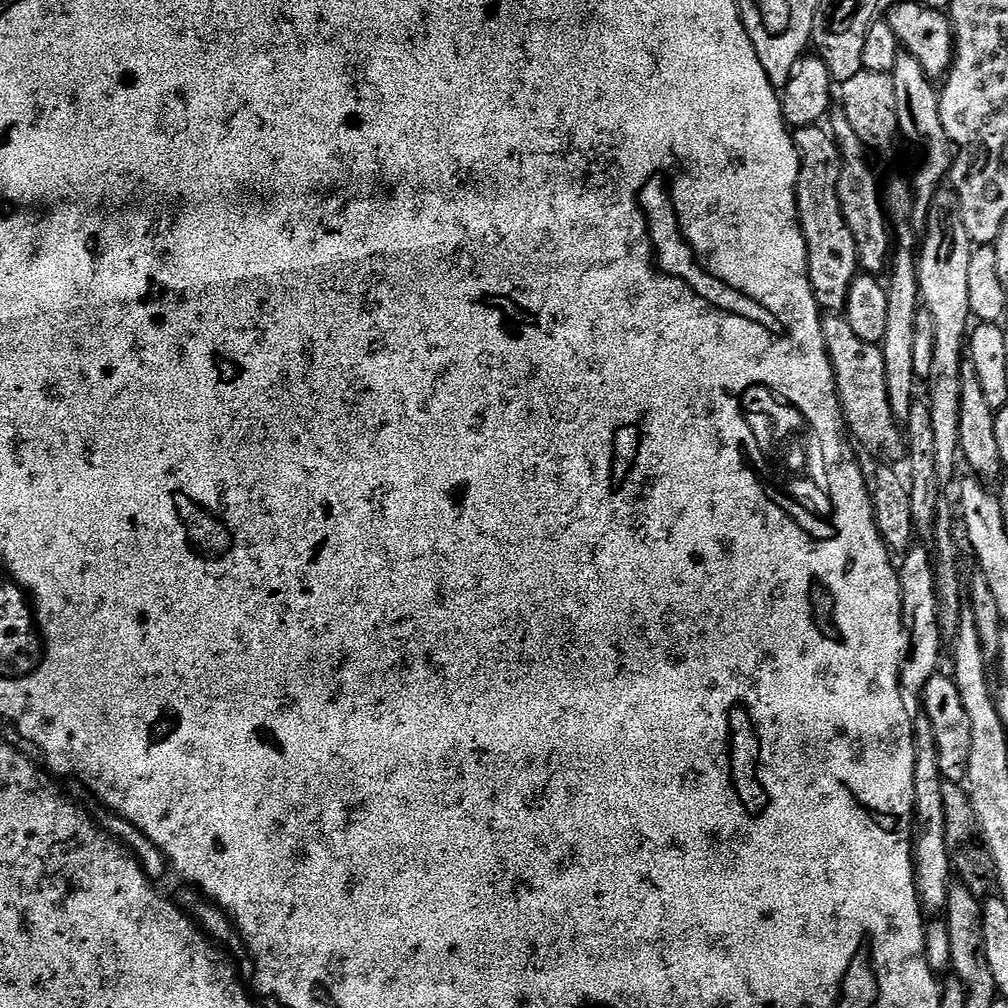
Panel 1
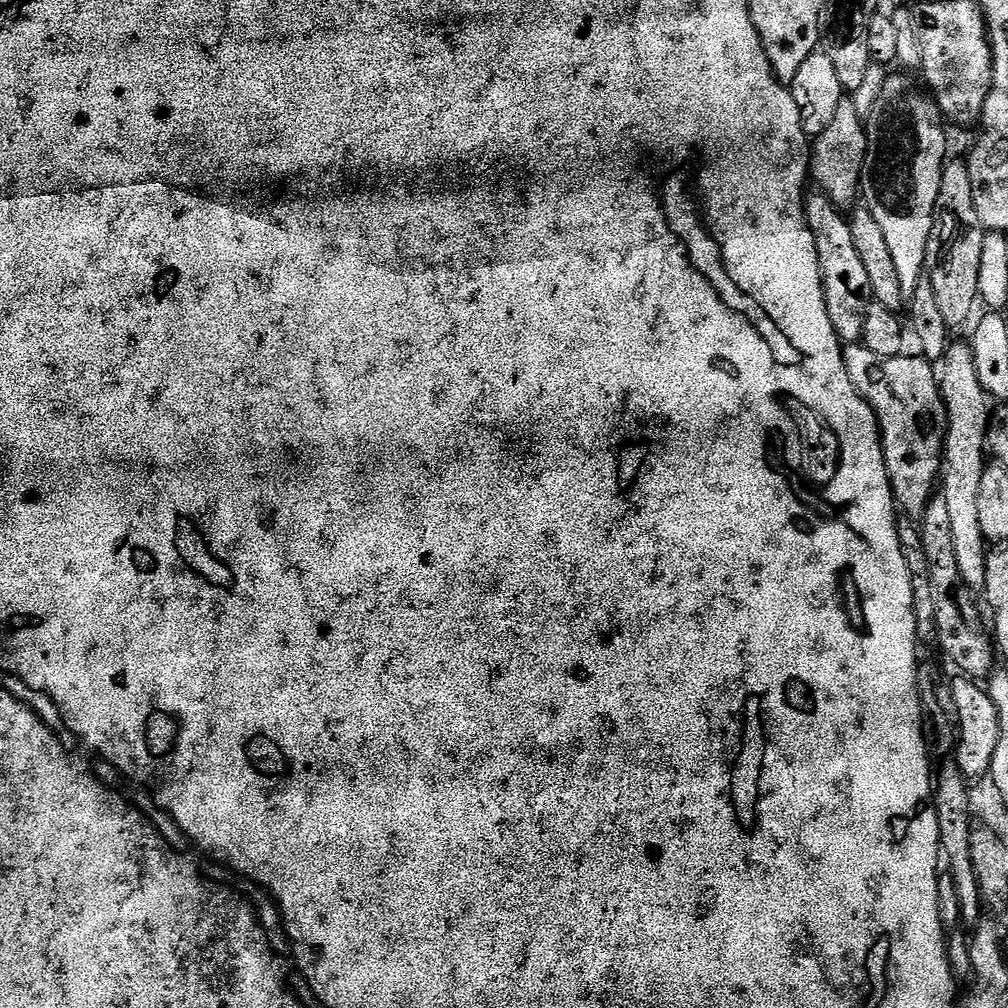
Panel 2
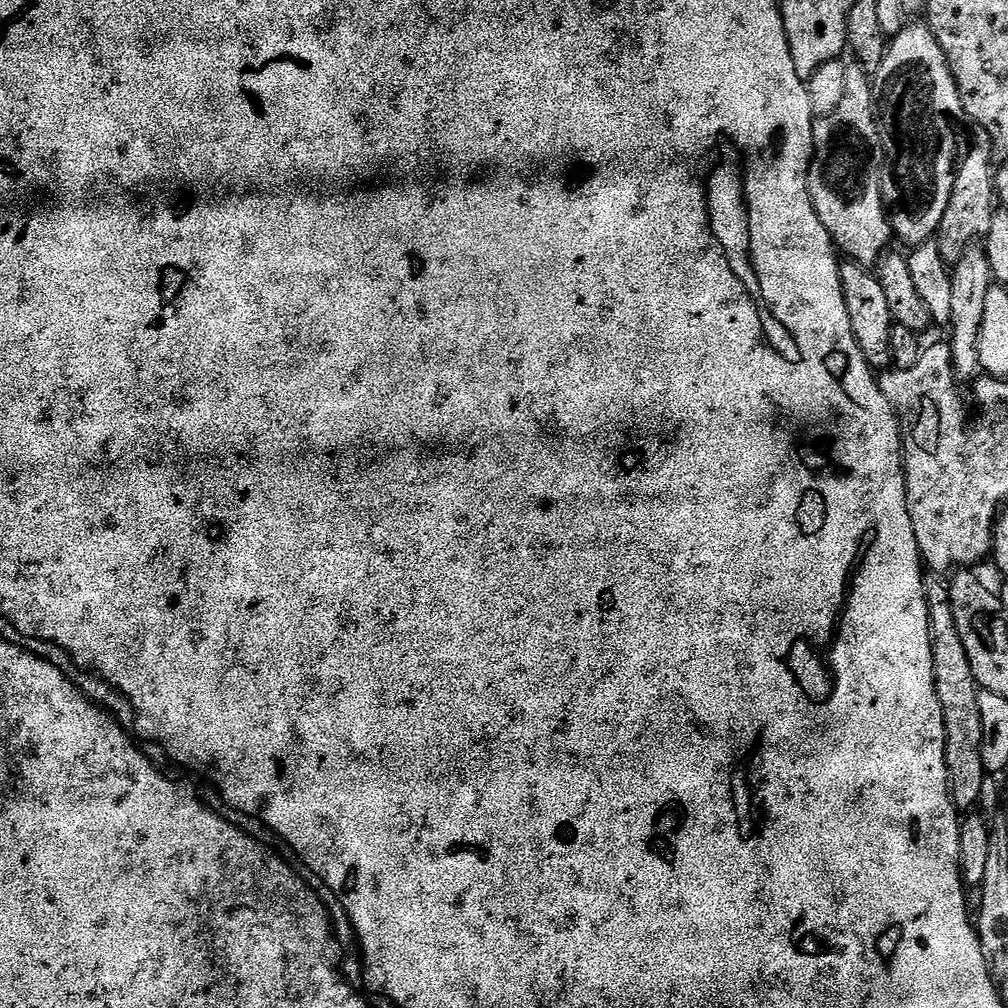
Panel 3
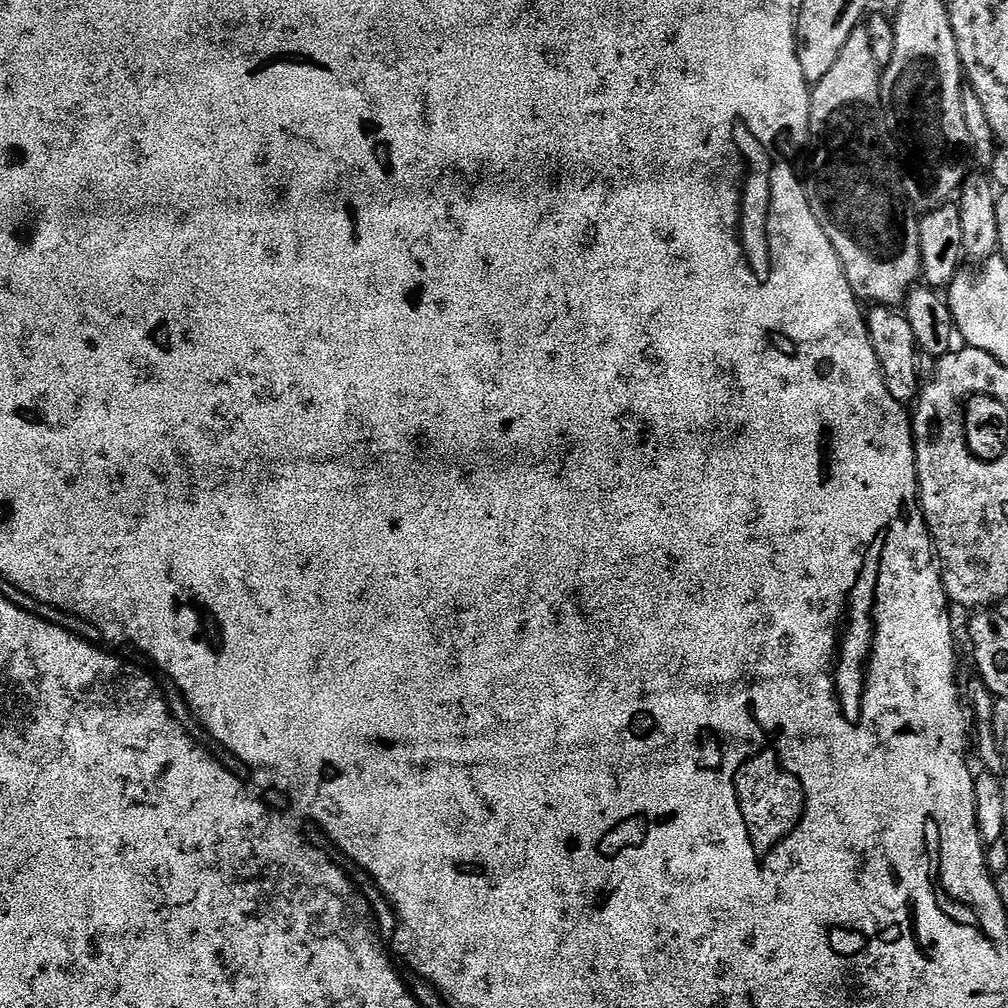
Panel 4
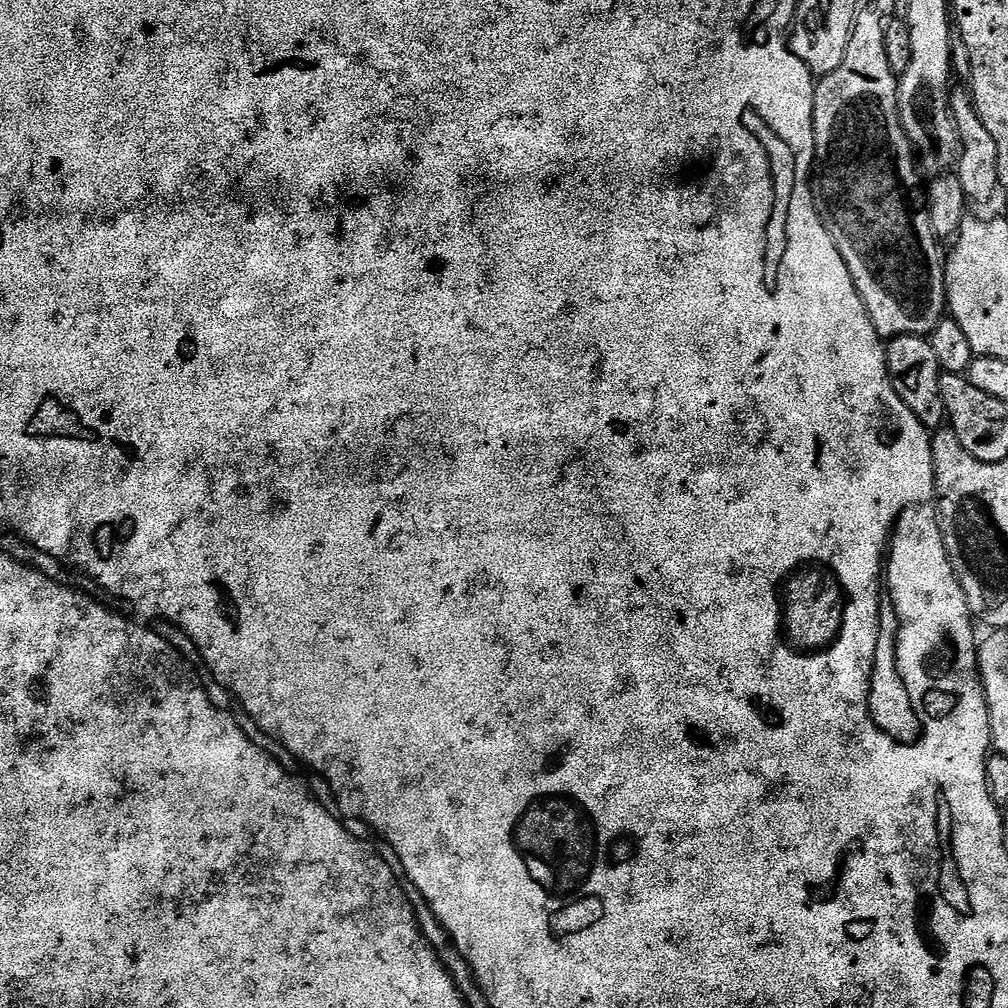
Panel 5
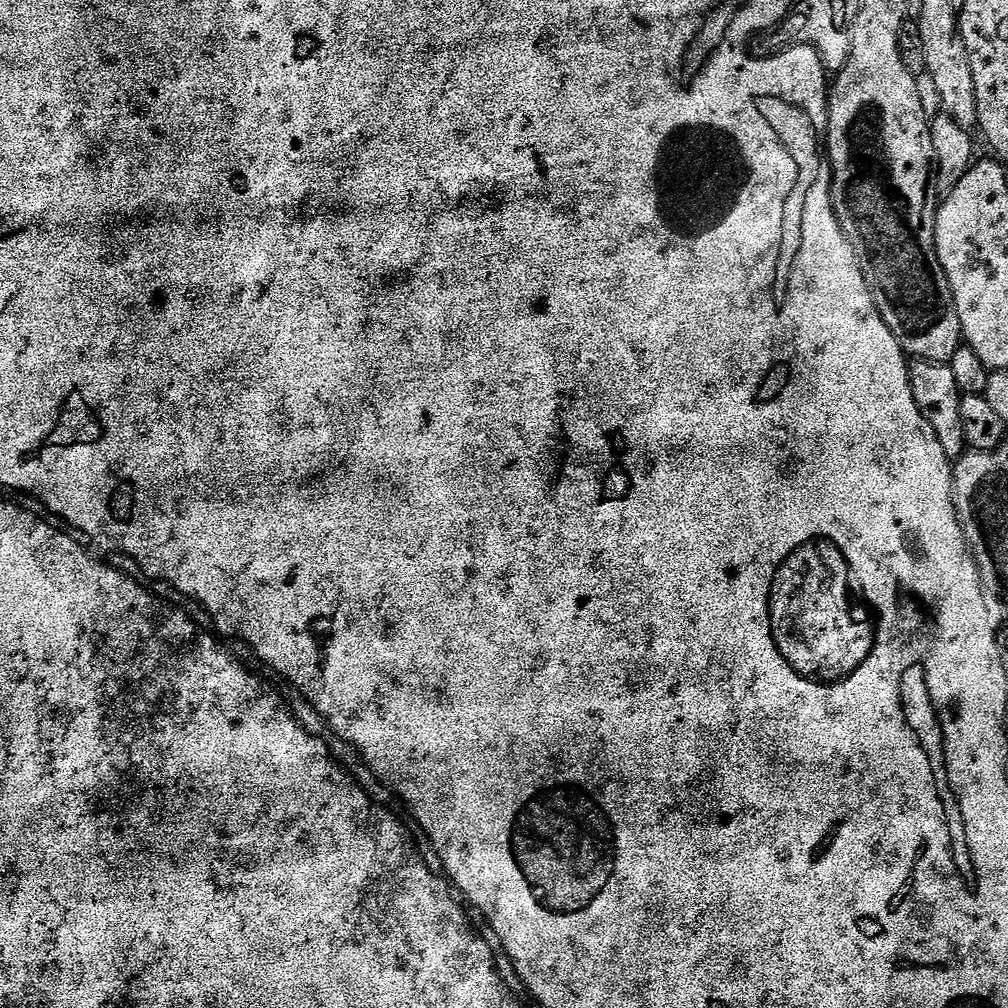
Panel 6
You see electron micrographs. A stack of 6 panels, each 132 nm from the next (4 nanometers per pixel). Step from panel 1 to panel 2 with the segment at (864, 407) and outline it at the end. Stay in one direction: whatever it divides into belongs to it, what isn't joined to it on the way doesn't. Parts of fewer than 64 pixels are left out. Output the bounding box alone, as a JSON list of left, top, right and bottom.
[843,342,942,513]

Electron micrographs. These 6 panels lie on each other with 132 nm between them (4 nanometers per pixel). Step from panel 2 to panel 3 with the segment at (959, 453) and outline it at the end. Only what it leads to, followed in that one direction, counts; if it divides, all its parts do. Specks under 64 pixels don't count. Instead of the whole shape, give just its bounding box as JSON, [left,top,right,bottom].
[949,246,994,377]

